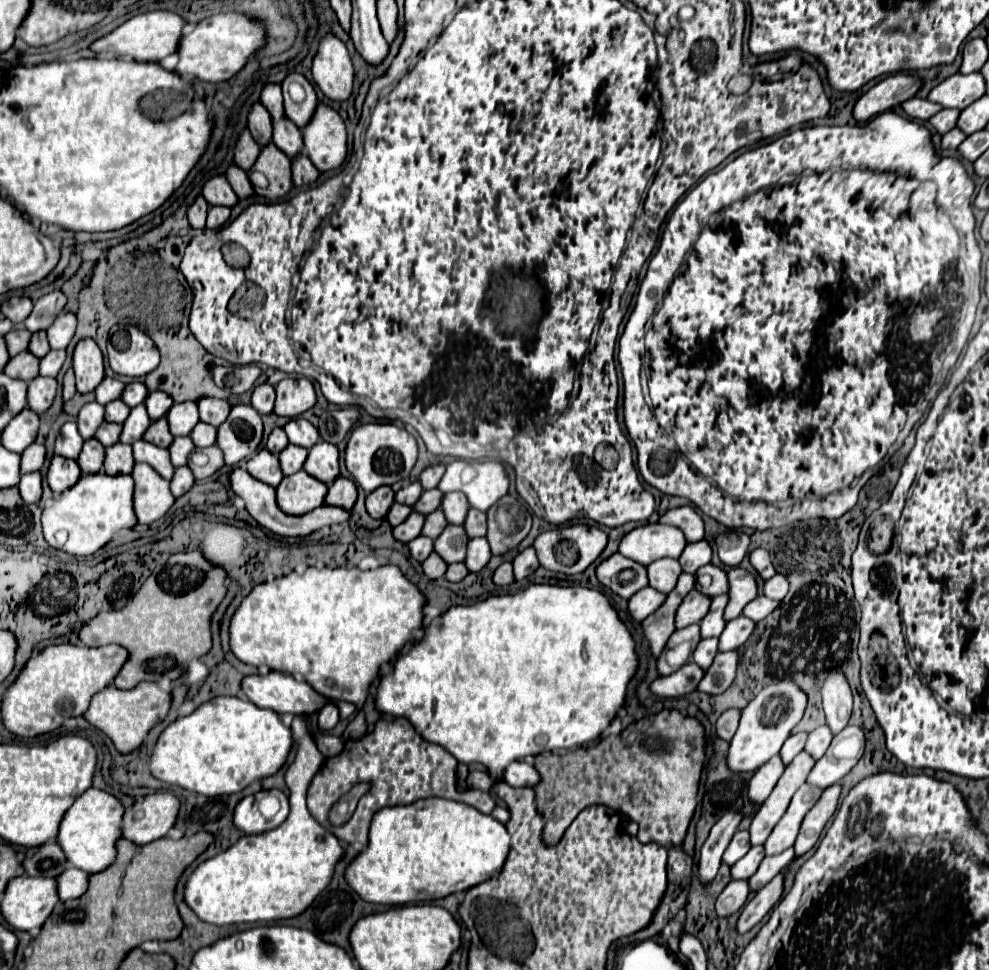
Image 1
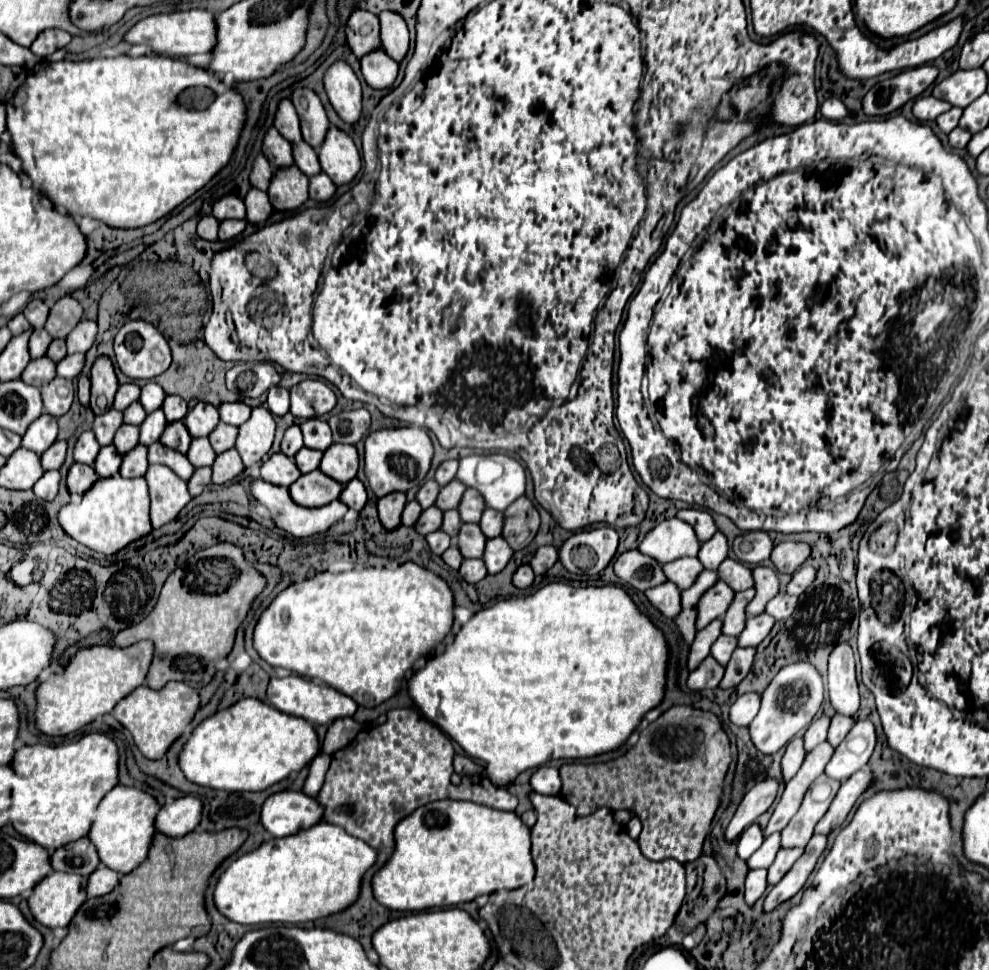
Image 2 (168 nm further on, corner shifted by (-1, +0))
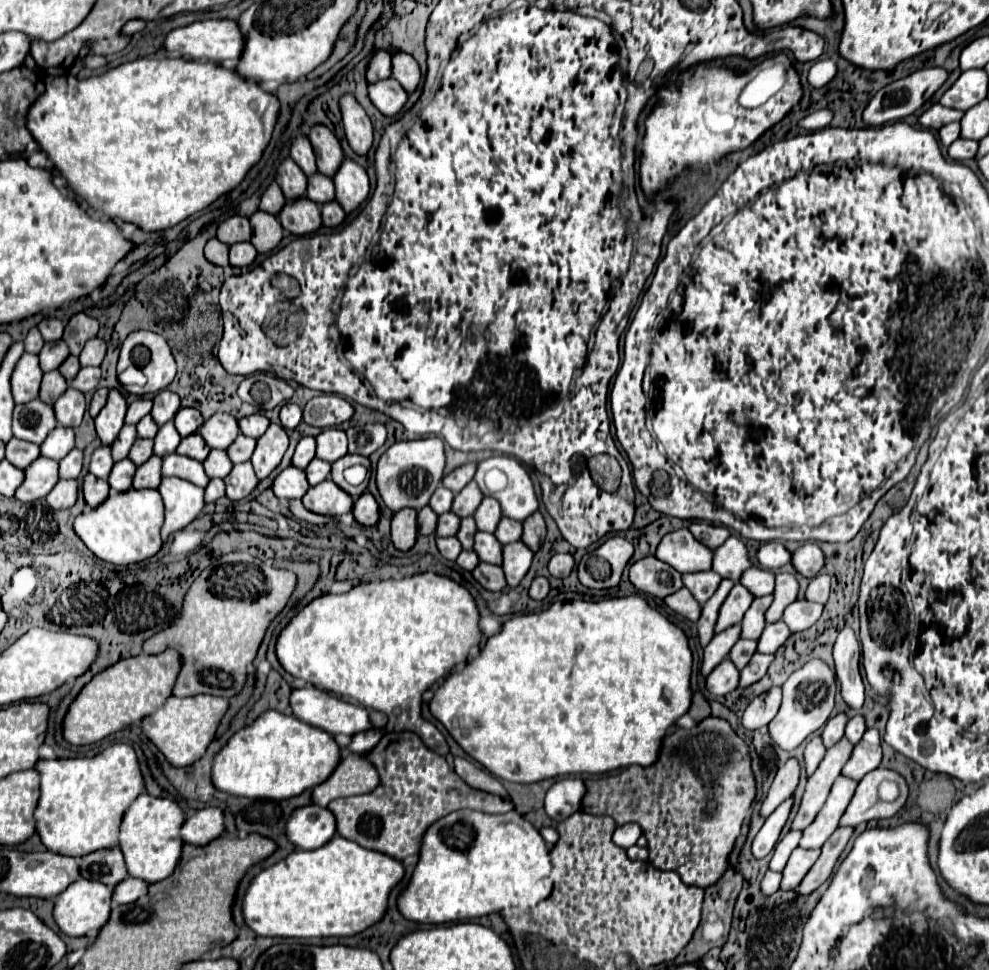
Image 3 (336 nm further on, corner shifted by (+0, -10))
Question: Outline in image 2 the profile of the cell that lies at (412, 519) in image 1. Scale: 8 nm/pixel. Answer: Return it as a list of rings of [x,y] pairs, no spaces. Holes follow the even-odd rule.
[[[431,506],[431,508],[423,510],[421,518],[415,524],[415,530],[419,534],[429,534],[433,530],[439,530],[441,528],[441,522],[443,522],[443,510],[437,508],[437,506]]]

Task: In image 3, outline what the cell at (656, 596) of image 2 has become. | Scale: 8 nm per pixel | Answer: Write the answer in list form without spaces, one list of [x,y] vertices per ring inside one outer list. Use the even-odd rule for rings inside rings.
[[[680,588],[678,592],[666,596],[666,598],[664,598],[664,604],[666,604],[670,610],[674,610],[676,614],[680,614],[680,616],[692,620],[692,622],[698,620],[700,604],[692,598],[692,594],[690,594],[686,588]]]

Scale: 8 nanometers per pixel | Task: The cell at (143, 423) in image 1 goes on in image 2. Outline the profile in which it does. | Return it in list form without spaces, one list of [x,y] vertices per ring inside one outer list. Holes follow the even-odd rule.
[[[155,410],[155,412],[151,412],[151,414],[145,418],[145,422],[139,426],[139,430],[141,430],[141,438],[139,438],[139,442],[145,444],[145,446],[157,442],[157,440],[161,438],[165,426],[167,426],[167,420],[165,420],[163,410]]]

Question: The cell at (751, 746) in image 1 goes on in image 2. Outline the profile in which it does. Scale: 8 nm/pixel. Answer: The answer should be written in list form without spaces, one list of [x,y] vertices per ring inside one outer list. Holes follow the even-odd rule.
[[[807,660],[789,664],[779,670],[779,674],[771,680],[767,690],[763,692],[763,704],[755,720],[751,722],[751,740],[763,754],[773,754],[789,744],[789,740],[805,730],[815,718],[817,710],[823,702],[823,678],[821,672]]]

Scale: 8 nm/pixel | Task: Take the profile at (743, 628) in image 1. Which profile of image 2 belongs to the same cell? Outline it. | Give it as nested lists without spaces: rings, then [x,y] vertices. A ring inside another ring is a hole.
[[[759,614],[755,618],[749,618],[745,630],[739,634],[739,646],[759,646],[767,638],[773,626],[775,626],[773,616]]]

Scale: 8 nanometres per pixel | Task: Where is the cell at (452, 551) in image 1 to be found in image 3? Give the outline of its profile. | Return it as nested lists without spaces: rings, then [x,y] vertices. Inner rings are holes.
[[[476,532],[474,534],[474,552],[478,554],[480,562],[488,562],[488,564],[500,564],[502,562],[502,546],[494,538],[494,534]]]

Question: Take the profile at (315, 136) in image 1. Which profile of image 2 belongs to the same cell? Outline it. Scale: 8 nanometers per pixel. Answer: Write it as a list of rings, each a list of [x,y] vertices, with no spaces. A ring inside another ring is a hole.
[[[335,126],[329,128],[327,138],[319,148],[319,162],[323,172],[337,186],[349,184],[361,170],[361,154],[357,146],[345,132]]]

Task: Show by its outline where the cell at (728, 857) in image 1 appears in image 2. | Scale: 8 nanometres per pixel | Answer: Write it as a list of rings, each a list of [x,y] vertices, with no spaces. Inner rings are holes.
[[[751,824],[743,834],[741,834],[741,840],[737,844],[737,854],[739,858],[747,860],[759,846],[763,844],[763,830],[759,824]]]

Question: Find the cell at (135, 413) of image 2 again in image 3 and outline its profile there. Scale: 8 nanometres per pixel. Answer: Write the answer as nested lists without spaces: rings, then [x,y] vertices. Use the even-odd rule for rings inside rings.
[[[144,416],[136,424],[136,432],[138,432],[138,438],[154,438],[154,434],[158,432],[158,426],[156,426],[156,422],[150,416]]]

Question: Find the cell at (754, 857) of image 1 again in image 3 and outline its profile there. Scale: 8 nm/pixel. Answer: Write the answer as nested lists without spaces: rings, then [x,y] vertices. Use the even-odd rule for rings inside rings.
[[[790,830],[784,838],[778,840],[778,844],[776,844],[774,852],[772,852],[770,866],[768,866],[770,870],[774,870],[774,872],[782,872],[782,868],[784,868],[788,856],[790,856],[790,852],[798,846],[798,838],[800,838],[800,834],[802,834],[800,830]]]

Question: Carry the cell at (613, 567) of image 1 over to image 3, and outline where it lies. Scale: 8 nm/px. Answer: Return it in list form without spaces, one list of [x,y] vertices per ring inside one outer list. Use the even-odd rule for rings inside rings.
[[[654,556],[634,562],[628,570],[628,578],[640,592],[656,598],[666,598],[682,588],[680,572],[672,570],[672,566],[656,560]]]

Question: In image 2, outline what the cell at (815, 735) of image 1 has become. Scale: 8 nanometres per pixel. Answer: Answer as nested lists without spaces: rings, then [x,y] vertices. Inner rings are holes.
[[[835,714],[833,720],[831,720],[831,726],[829,726],[829,736],[827,736],[829,744],[833,744],[833,746],[841,744],[843,738],[847,736],[847,732],[853,728],[853,724],[855,724],[855,720],[851,716]]]

